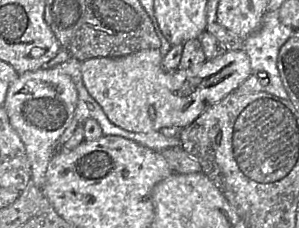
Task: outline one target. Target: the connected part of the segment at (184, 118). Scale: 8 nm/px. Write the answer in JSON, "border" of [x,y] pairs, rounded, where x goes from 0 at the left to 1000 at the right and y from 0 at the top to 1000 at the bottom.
{"border":[[[535,215],[465,224],[408,254],[298,259],[271,281],[274,355],[375,544],[431,579],[498,583],[562,557],[625,557],[706,465],[796,390],[843,325],[836,259],[813,215],[759,224],[672,285],[572,316],[545,303],[542,259]]]}

